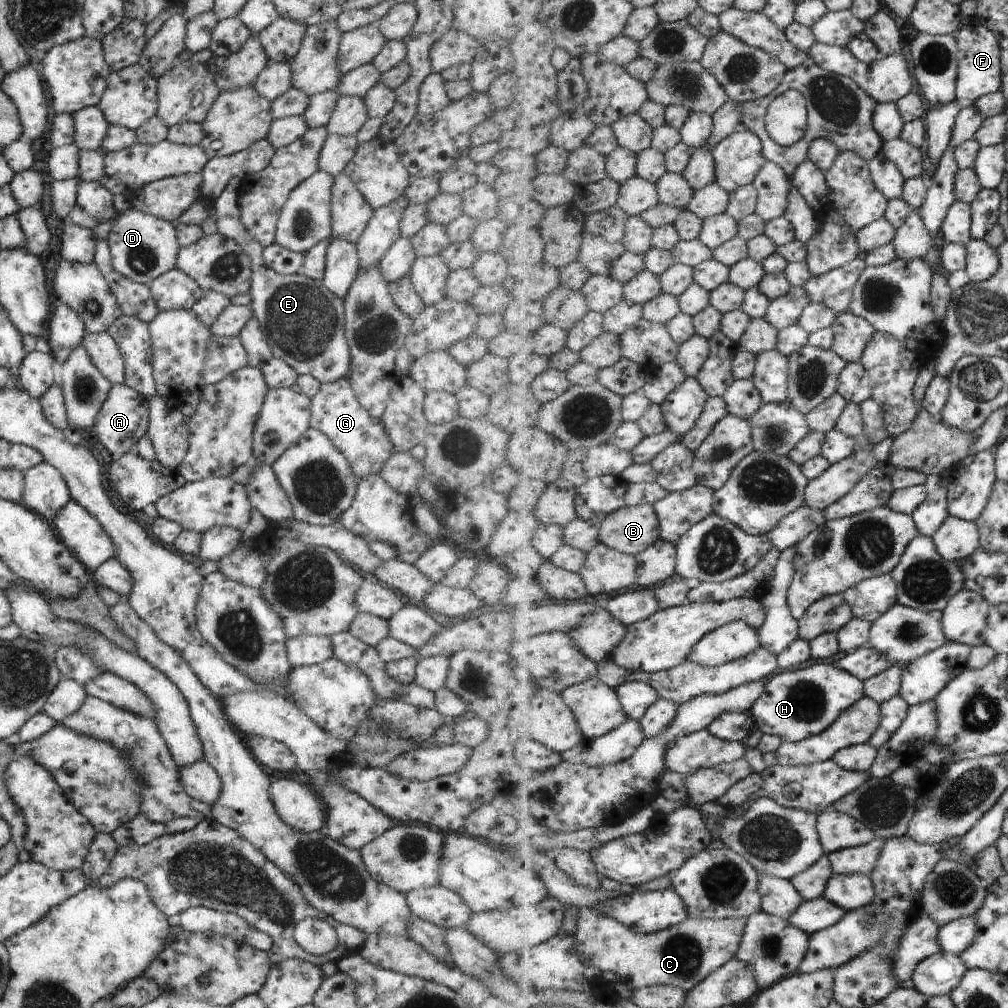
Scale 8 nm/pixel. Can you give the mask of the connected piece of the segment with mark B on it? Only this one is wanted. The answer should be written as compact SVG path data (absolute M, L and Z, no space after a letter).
M656 504L630 505L604 520L601 541L638 556L663 539L661 524Z

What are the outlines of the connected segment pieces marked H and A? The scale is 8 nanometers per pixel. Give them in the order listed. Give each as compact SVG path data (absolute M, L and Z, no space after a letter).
M820 662L772 678L750 714L764 733L780 736L784 741L801 742L825 733L865 696L866 684L858 676Z
M124 384L112 385L101 410L94 418L96 440L104 446L111 456L126 453L136 454L138 440L147 435L148 416L148 398Z

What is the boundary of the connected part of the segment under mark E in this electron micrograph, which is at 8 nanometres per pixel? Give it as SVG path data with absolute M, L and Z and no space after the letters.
M231 177L224 191L218 198L212 201L213 213L216 222L217 234L230 238L242 246L244 254L250 258L250 272L252 272L252 282L250 282L249 308L251 314L258 320L262 332L272 344L273 357L280 358L286 362L290 368L296 370L296 374L310 374L320 383L332 383L334 380L346 377L350 372L350 348L344 334L344 302L336 294L332 294L321 281L316 281L306 277L302 273L291 275L280 275L273 272L268 266L264 265L262 252L264 246L260 246L254 236L250 236L248 228L240 220L240 210L238 207L239 190L241 184L240 177Z

